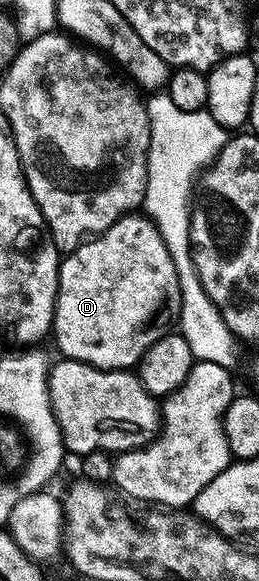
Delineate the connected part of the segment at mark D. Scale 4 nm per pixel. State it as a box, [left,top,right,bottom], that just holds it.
[52,213,180,371]

